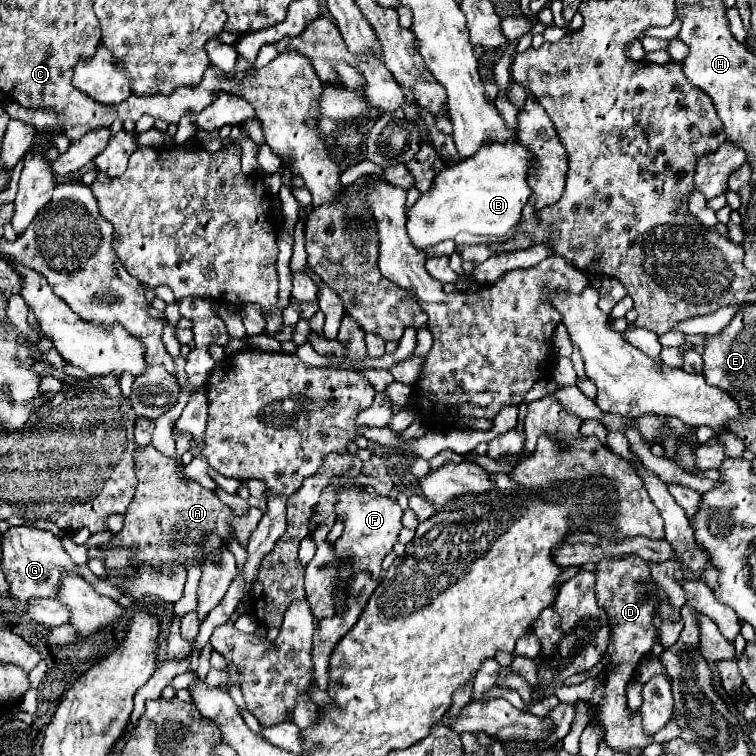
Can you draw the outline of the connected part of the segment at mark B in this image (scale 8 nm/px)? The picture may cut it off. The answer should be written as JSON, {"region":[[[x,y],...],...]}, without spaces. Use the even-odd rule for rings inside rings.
{"region":[[[517,140],[483,146],[471,158],[457,162],[453,166],[447,166],[435,178],[433,188],[429,192],[425,192],[407,214],[407,232],[409,232],[411,242],[423,250],[427,246],[435,246],[437,242],[453,240],[459,232],[505,238],[507,232],[521,220],[521,210],[525,208],[525,204],[531,198],[531,188],[527,184],[527,178],[529,178],[529,170],[533,166],[535,166],[533,152],[525,146],[521,146]]]}

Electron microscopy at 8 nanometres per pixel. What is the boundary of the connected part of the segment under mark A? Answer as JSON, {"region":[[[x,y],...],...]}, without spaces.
{"region":[[[137,448],[133,452],[135,460],[135,476],[137,476],[137,488],[133,502],[129,504],[129,510],[125,512],[125,526],[119,534],[115,534],[115,540],[107,546],[137,546],[135,562],[133,566],[113,572],[119,578],[133,576],[137,572],[137,566],[141,562],[149,562],[149,550],[159,550],[159,546],[167,546],[165,552],[179,552],[183,558],[197,558],[199,546],[195,544],[195,536],[199,534],[213,534],[217,532],[223,540],[227,540],[229,532],[237,534],[237,540],[241,546],[247,546],[247,540],[251,536],[263,513],[258,508],[251,507],[246,515],[236,517],[231,510],[219,500],[215,492],[205,490],[197,482],[181,482],[177,478],[179,462],[173,458],[165,458],[155,448]]]}

